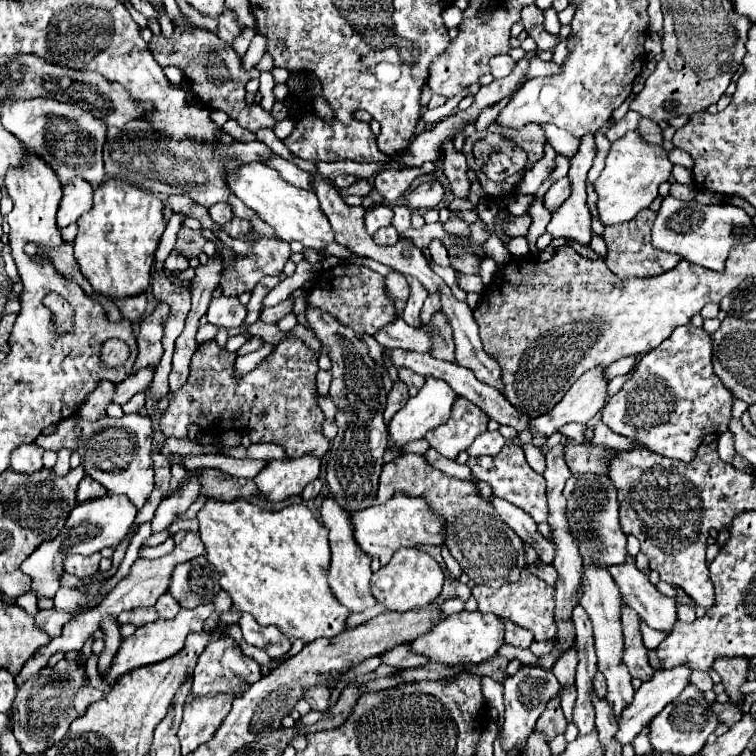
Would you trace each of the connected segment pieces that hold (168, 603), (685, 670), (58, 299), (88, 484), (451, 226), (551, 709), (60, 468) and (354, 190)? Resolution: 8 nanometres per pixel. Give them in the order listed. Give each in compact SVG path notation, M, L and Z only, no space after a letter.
M165 593L163 597L159 597L159 601L155 603L155 609L157 609L157 613L159 613L159 617L163 617L163 619L173 619L177 613L179 613L179 603L169 595L169 593Z
M679 665L673 669L655 669L653 677L649 681L643 681L643 685L635 691L633 703L625 707L619 721L617 739L627 745L635 739L635 735L649 725L649 721L665 709L665 705L673 703L681 691L691 685L689 665Z
M51 293L43 299L43 304L55 313L55 319L57 319L57 327L61 327L59 331L69 331L73 327L71 323L71 317L73 317L73 311L69 307L69 303L61 297L61 295Z
M85 475L79 483L79 489L77 489L77 503L103 497L105 493L107 491L105 491L105 487L101 487L101 483L93 483L93 479L89 479L89 475Z
M449 219L449 221L445 223L445 231L447 231L447 233L453 233L453 235L465 235L465 233L467 233L467 225L469 225L469 223L465 223L465 221L461 221L461 219Z
M553 697L547 705L547 709L541 713L541 717L535 723L535 731L545 735L545 743L551 743L557 735L565 733L567 721L563 717L561 705L559 705L559 697Z
M59 451L59 457L57 457L57 465L53 467L53 471L55 471L55 475L67 475L69 473L69 457L71 457L71 453L69 451Z
M357 179L351 187L339 189L341 197L347 197L347 195L367 195L369 191L371 191L371 183L367 179Z

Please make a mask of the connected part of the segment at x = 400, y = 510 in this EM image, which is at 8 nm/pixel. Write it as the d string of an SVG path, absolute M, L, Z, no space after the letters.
M403 493L393 495L383 505L373 505L369 509L357 511L351 515L353 537L355 543L361 547L363 553L371 557L379 557L381 565L385 565L391 555L401 547L415 547L415 545L441 545L443 543L443 523L441 517L427 509L425 499L421 497L407 497Z

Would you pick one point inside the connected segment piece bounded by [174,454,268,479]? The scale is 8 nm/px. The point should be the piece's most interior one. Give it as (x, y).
(247, 468)

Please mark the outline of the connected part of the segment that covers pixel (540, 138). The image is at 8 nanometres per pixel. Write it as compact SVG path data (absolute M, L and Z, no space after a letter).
M531 123L529 127L523 127L521 131L517 131L517 135L511 139L513 139L513 143L517 143L527 153L525 171L531 169L531 165L543 157L543 145L545 145L547 137L545 137L545 131L541 125Z

